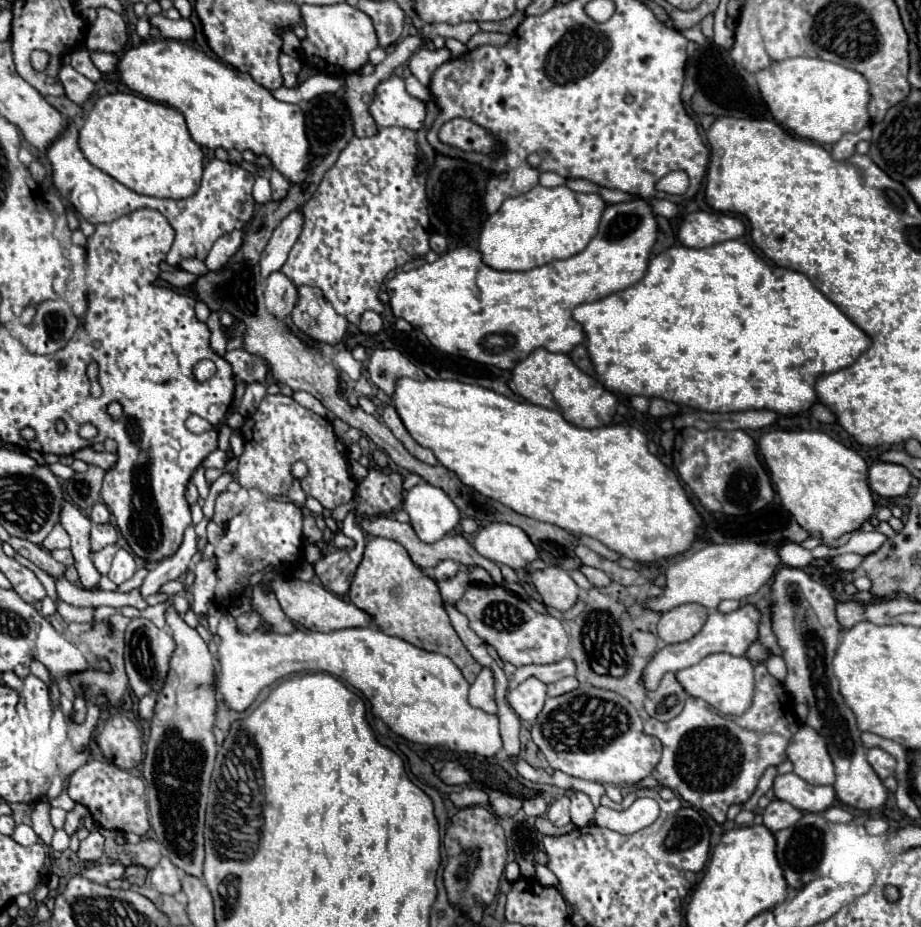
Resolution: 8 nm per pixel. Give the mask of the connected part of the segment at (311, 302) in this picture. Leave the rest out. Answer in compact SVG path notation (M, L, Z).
M299 287L297 305L291 313L293 323L307 337L319 343L337 345L347 333L347 319L337 315L317 287Z

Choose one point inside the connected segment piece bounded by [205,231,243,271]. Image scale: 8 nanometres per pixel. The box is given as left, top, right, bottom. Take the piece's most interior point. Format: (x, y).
(225, 247)

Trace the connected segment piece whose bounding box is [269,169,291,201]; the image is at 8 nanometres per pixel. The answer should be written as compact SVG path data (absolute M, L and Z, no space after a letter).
M273 169L269 181L271 181L271 189L273 189L273 199L275 199L275 201L281 201L281 199L287 195L291 183L289 183L277 169Z

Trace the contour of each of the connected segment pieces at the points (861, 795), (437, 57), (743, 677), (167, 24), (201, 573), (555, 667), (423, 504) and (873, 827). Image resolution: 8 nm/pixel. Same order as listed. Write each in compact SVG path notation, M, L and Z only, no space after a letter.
M781 565L773 577L771 587L771 615L773 615L773 631L779 639L779 647L783 649L783 659L787 663L787 679L785 689L795 699L795 703L805 703L809 707L807 725L815 727L825 739L831 759L835 763L835 793L837 799L845 805L861 811L881 807L889 791L883 781L877 777L873 767L865 757L865 747L861 743L861 731L855 723L853 711L845 705L839 693L839 681L833 675L833 657L839 637L839 623L835 617L837 599L829 593L829 589L813 581L803 569L793 569Z
M421 47L419 51L415 51L409 59L409 69L411 73L423 83L429 85L431 75L435 73L435 69L439 65L443 65L445 61L451 59L451 53L447 49L437 49L437 51L429 51L425 47Z
M713 653L707 655L701 663L681 669L677 673L679 683L691 697L699 697L707 701L711 707L725 715L743 715L751 703L753 703L753 691L755 691L755 681L753 681L753 663L747 657L733 657L729 653Z
M149 15L149 23L151 27L157 27L159 33L167 39L177 39L177 41L185 41L185 39L193 39L195 29L191 25L189 19L167 19L163 15Z
M199 561L193 569L195 583L193 583L193 609L197 615L207 613L209 605L213 603L213 585L215 585L215 567L211 561Z
M563 659L551 665L525 665L519 667L513 675L513 679L509 681L509 689L515 689L515 685L519 685L521 681L525 681L527 677L539 677L543 683L555 683L567 675L575 675L577 673L577 665L573 659Z
M419 483L405 493L403 509L411 517L411 527L425 543L435 543L445 537L459 521L459 509L451 497L429 483Z
M867 819L865 829L867 829L869 835L883 835L889 829L889 825L883 819Z

